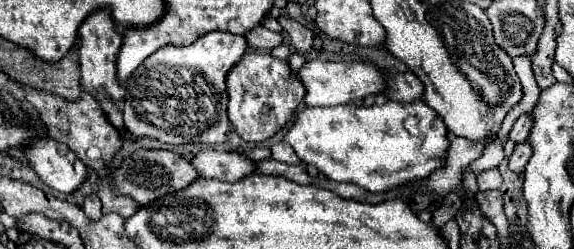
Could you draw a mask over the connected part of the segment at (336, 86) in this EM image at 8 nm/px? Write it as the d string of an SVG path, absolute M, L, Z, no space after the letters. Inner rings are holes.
M311 59L297 71L297 79L305 85L305 91L307 91L305 103L307 105L319 105L319 107L345 105L345 103L363 99L371 93L381 93L385 89L381 71L369 63L345 63L345 61L335 63L335 61Z

